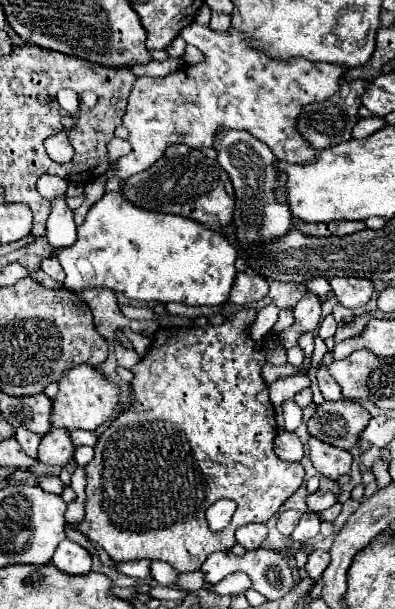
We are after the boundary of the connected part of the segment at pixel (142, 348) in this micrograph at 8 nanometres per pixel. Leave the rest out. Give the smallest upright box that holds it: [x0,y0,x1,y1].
[122,328,152,356]

